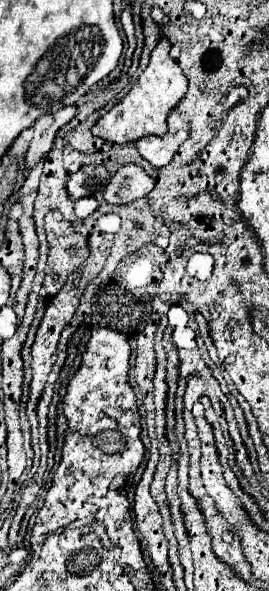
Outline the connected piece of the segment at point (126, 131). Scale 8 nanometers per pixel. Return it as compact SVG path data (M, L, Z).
M161 37L157 41L157 47L153 49L149 67L139 75L131 91L93 125L93 135L101 137L103 141L111 141L111 143L131 143L139 137L163 135L167 131L169 111L175 109L179 101L183 99L183 95L187 93L187 79L179 63L171 59L169 49L171 49L169 39Z

